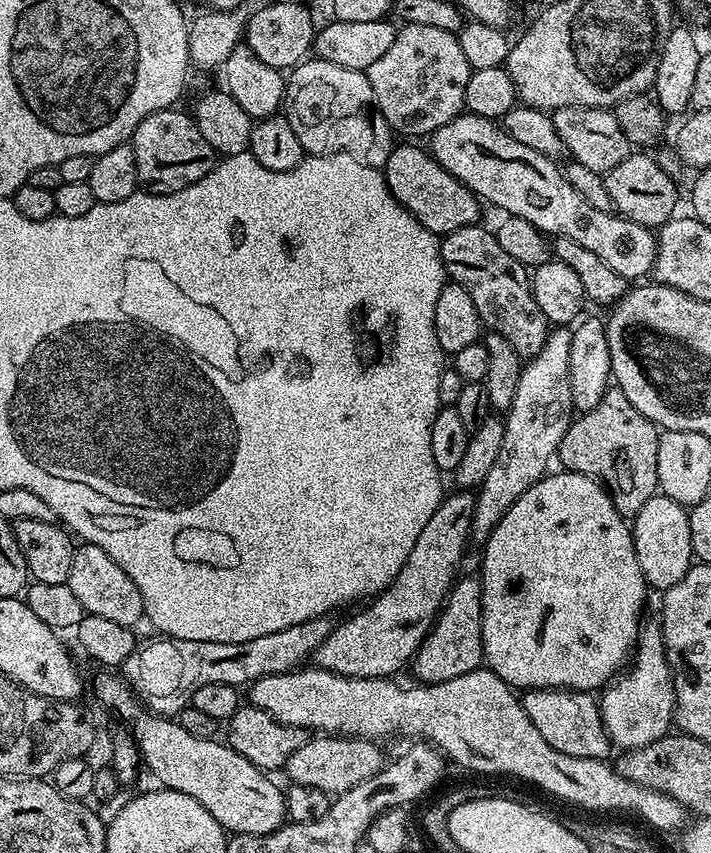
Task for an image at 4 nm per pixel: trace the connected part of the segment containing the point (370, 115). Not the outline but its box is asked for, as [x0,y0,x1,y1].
[282,58,394,169]

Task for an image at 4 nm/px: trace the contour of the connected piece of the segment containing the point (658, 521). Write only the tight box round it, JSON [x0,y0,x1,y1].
[631,494,694,590]

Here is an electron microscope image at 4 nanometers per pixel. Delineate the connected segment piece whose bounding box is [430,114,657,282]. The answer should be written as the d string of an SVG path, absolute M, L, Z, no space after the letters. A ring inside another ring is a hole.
M461 114L459 116L455 116L450 122L446 122L442 126L438 126L438 130L434 130L430 133L430 141L431 140L432 145L430 145L430 151L435 160L437 160L437 162L439 162L439 164L444 167L451 176L462 181L465 186L467 186L467 188L469 188L470 191L472 191L472 193L474 193L474 195L476 195L481 201L487 202L487 200L489 200L494 207L501 208L501 213L509 216L517 216L518 218L526 218L526 222L530 222L536 229L538 229L538 231L544 233L544 235L549 238L565 236L566 238L572 239L574 242L578 242L585 250L591 250L597 258L602 258L602 262L606 262L606 266L610 266L610 270L616 271L617 274L622 274L629 282L639 281L641 278L644 278L639 278L639 276L644 276L647 272L649 275L649 273L655 269L657 233L653 231L651 227L640 225L638 222L625 219L619 214L603 212L602 210L594 210L594 206L590 206L590 202L586 202L586 198L582 198L582 194L578 194L578 190L574 190L574 186L570 186L570 182L564 177L561 165L557 163L557 161L546 158L542 154L538 154L538 150L530 150L530 146L522 146L522 142L517 142L516 139L510 138L510 134L507 130L497 123L497 121L487 120L481 116L473 116L471 114Z

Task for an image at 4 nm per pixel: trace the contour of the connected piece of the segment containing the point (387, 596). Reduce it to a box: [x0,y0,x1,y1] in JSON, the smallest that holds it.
[314,490,476,678]

